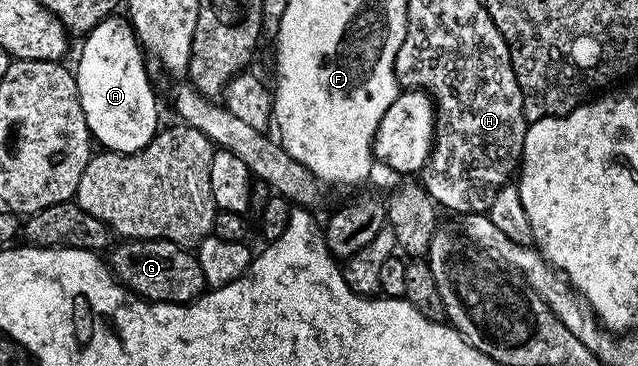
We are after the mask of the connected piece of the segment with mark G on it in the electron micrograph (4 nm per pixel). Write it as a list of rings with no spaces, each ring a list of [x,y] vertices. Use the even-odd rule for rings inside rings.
[[[132,239],[112,246],[109,266],[112,275],[127,290],[152,303],[189,304],[208,290],[205,273],[201,273],[198,254],[191,255],[186,246],[170,243],[168,239]]]

